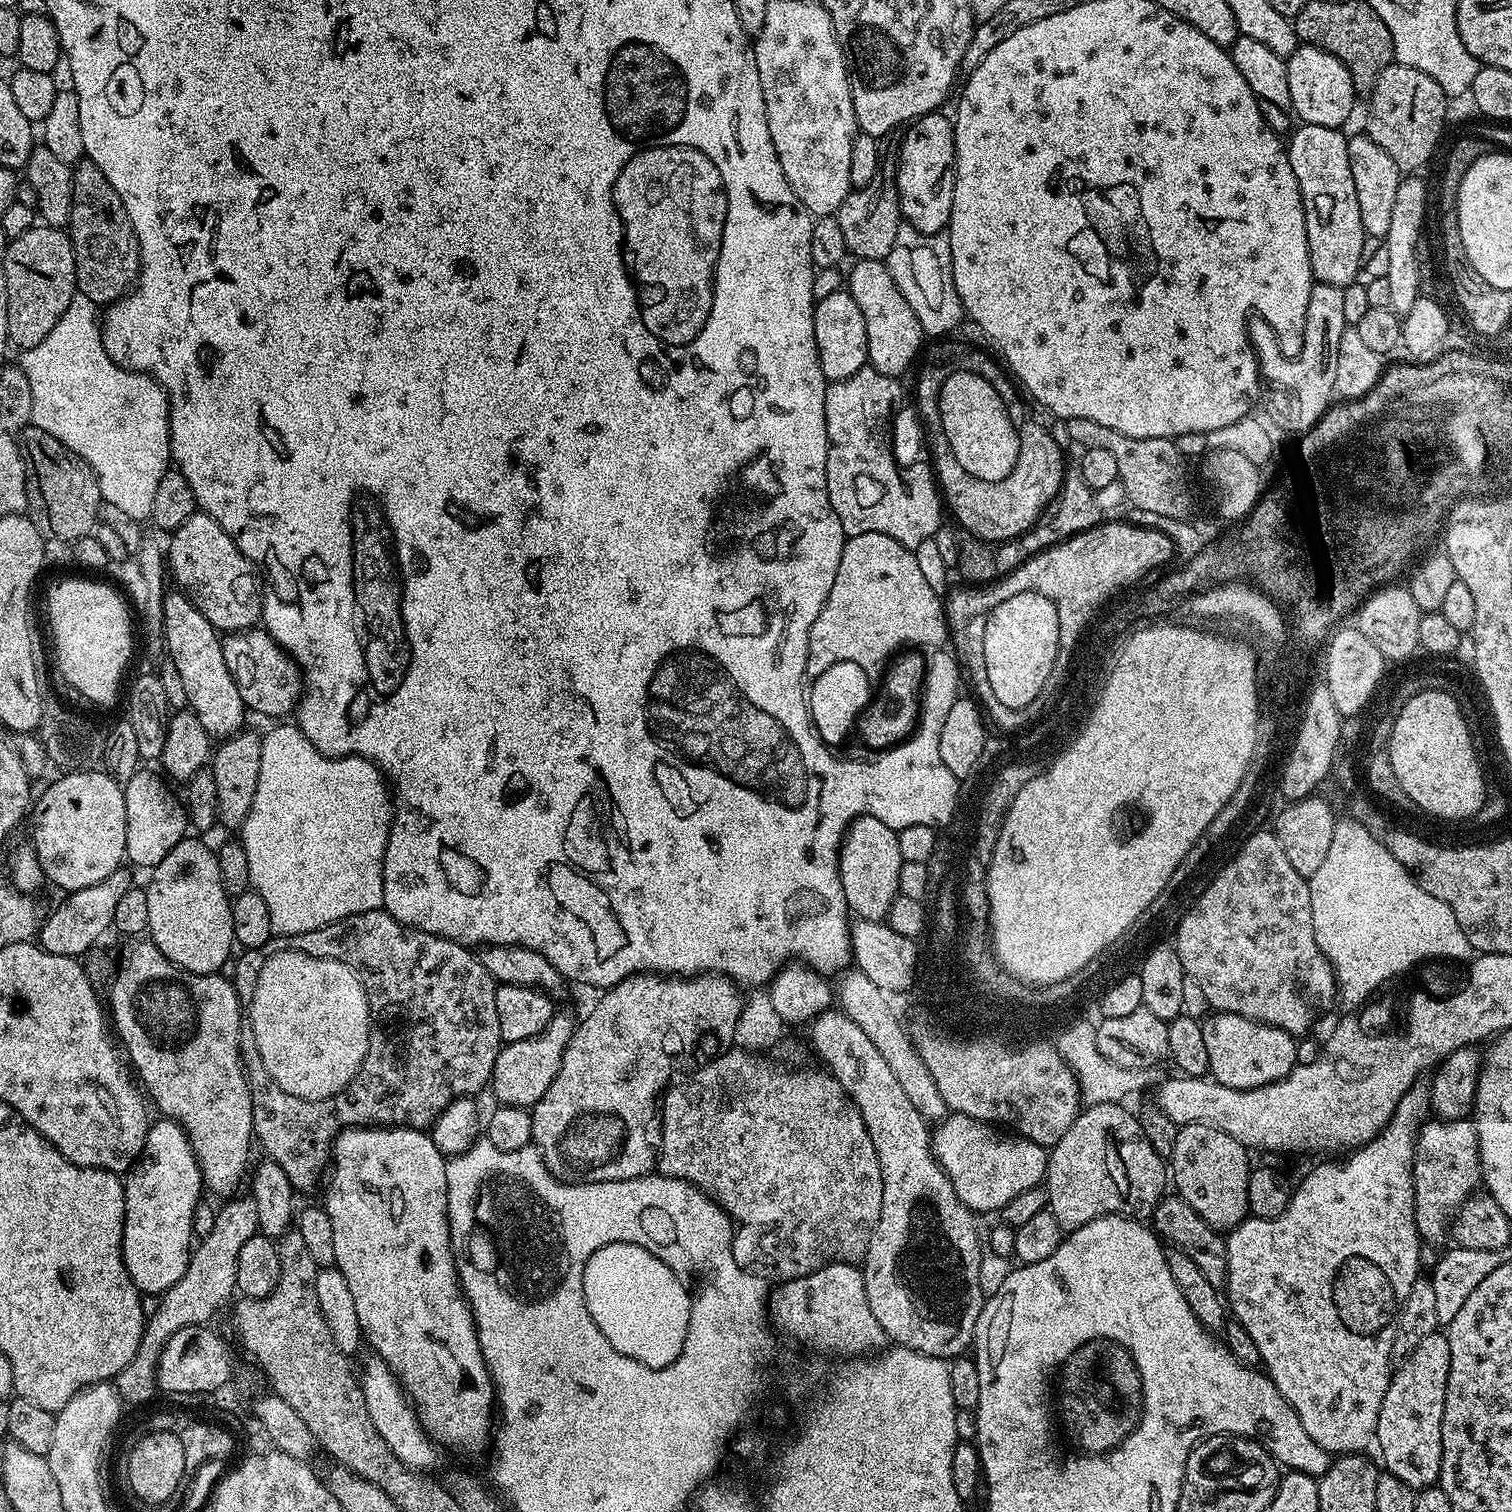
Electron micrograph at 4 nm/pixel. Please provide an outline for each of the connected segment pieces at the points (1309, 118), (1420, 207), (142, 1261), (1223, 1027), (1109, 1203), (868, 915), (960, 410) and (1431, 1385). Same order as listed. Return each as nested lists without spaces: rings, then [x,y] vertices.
[[[1301,43],[1294,54],[1287,57],[1286,63],[1290,78],[1291,111],[1296,116],[1300,115],[1299,119],[1305,124],[1343,129],[1344,123],[1352,116],[1352,107],[1358,103],[1358,97],[1352,75],[1340,61],[1339,55],[1328,48]]]
[[[1408,174],[1401,179],[1398,194],[1394,198],[1390,230],[1386,237],[1390,246],[1390,270],[1387,275],[1390,282],[1390,308],[1397,314],[1409,312],[1417,298],[1422,295],[1416,247],[1420,244],[1420,231],[1424,228],[1424,211],[1428,208],[1428,188],[1418,177],[1416,174]]]
[[[156,1118],[149,1123],[148,1133],[146,1134],[146,1142],[144,1148],[140,1152],[140,1157],[136,1159],[136,1163],[128,1169],[126,1175],[123,1177],[124,1182],[124,1237],[122,1238],[122,1254],[124,1255],[124,1265],[126,1270],[130,1274],[130,1278],[134,1282],[134,1286],[142,1294],[148,1292],[153,1298],[159,1297],[161,1294],[168,1291],[170,1286],[174,1286],[182,1278],[182,1274],[186,1270],[188,1265],[188,1257],[190,1255],[190,1249],[194,1244],[194,1235],[192,1231],[192,1218],[193,1212],[196,1209],[197,1204],[201,1203],[202,1189],[204,1188],[204,1180],[200,1177],[200,1167],[196,1161],[196,1155],[192,1152],[192,1147],[188,1141],[188,1135],[185,1134],[184,1128],[181,1124],[177,1124],[175,1120],[167,1118]]]
[[[1216,1012],[1203,1021],[1202,1038],[1206,1042],[1206,1054],[1210,1058],[1208,1067],[1211,1079],[1222,1086],[1238,1090],[1250,1090],[1263,1084],[1271,1084],[1292,1073],[1298,1063],[1296,1057],[1297,1037],[1278,1026],[1263,1024],[1238,1014]]]
[[[1123,1103],[1087,1105],[1072,1123],[1070,1130],[1066,1130],[1066,1134],[1056,1144],[1054,1155],[1048,1161],[1046,1187],[1048,1208],[1054,1218],[1058,1218],[1061,1229],[1081,1228],[1099,1216],[1148,1218],[1155,1213],[1156,1205],[1164,1199],[1164,1187],[1170,1184],[1165,1157],[1156,1153],[1154,1146],[1150,1146],[1139,1119],[1133,1113],[1131,1116],[1124,1107]]]
[[[857,816],[848,825],[847,832],[844,833],[844,842],[839,850],[840,881],[842,882],[842,890],[846,894],[848,911],[859,919],[887,921],[890,906],[894,906],[896,897],[900,895],[898,880],[899,875],[902,874],[904,859],[902,858],[902,850],[898,850],[899,837],[900,833],[897,829],[886,826],[886,822],[873,816]]]
[[[967,370],[949,371],[941,386],[940,408],[945,441],[966,474],[998,482],[1014,470],[1020,449],[1020,433],[1017,425],[1012,423],[1008,405],[1002,402],[985,378]]]
[[[1437,1330],[1432,1332],[1428,1337],[1423,1338],[1418,1346],[1414,1347],[1412,1353],[1402,1360],[1402,1363],[1393,1371],[1392,1380],[1388,1383],[1386,1390],[1386,1398],[1382,1398],[1382,1410],[1378,1410],[1378,1426],[1376,1427],[1375,1447],[1380,1447],[1379,1459],[1384,1459],[1383,1467],[1390,1473],[1394,1474],[1394,1478],[1402,1478],[1402,1482],[1406,1482],[1406,1486],[1414,1489],[1430,1488],[1439,1481],[1440,1467],[1442,1466],[1442,1410],[1446,1406],[1446,1382],[1450,1374],[1450,1342],[1447,1335],[1443,1331]]]

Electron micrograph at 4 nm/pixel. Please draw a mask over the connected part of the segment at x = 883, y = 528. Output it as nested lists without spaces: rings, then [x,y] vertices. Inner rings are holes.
[[[870,366],[858,370],[848,380],[833,380],[826,390],[826,434],[828,435],[828,453],[826,454],[826,486],[830,506],[834,514],[838,514],[838,522],[842,522],[845,537],[858,534],[886,534],[894,538],[902,546],[916,549],[922,542],[933,539],[936,531],[942,527],[942,496],[938,488],[926,486],[924,490],[910,490],[898,504],[878,500],[870,504],[870,482],[866,482],[866,470],[862,470],[862,450],[866,442],[866,410],[868,396],[882,394],[882,388],[888,392],[896,390],[901,381],[894,376],[887,376]]]

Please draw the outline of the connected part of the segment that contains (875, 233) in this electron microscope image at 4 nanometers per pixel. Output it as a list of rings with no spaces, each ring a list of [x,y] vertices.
[[[884,138],[879,141],[880,153],[878,154],[878,170],[874,178],[865,188],[858,188],[849,192],[842,202],[842,206],[834,214],[838,226],[842,226],[842,238],[846,238],[846,246],[849,253],[856,260],[882,260],[887,261],[890,250],[896,244],[898,230],[902,223],[900,214],[900,195],[896,185],[896,162],[898,159],[898,148],[895,143],[891,144],[891,139]]]

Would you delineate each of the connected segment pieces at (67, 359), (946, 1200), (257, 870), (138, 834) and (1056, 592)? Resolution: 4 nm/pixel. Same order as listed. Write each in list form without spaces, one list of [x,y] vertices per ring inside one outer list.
[[[72,296],[70,306],[62,310],[62,318],[58,318],[54,330],[50,330],[38,346],[27,349],[18,364],[24,369],[26,382],[30,382],[32,424],[46,430],[46,434],[62,442],[62,446],[78,454],[78,458],[92,467],[104,504],[118,506],[122,514],[130,514],[130,518],[144,522],[150,517],[154,490],[158,490],[162,474],[170,470],[172,451],[168,438],[168,395],[151,376],[118,366],[109,358],[102,342],[100,321],[98,305],[85,296]]]
[[[829,1010],[822,1013],[821,1016],[811,1021],[811,1028],[812,1048],[828,1063],[826,1065],[827,1071],[843,1086],[848,1097],[854,1102],[856,1109],[862,1114],[862,1121],[865,1122],[871,1141],[874,1142],[874,1149],[877,1150],[878,1162],[883,1174],[882,1210],[878,1214],[878,1222],[874,1226],[872,1237],[868,1239],[868,1248],[862,1257],[862,1271],[866,1282],[866,1302],[870,1302],[870,1310],[874,1313],[874,1318],[878,1318],[878,1326],[882,1326],[882,1330],[888,1335],[889,1341],[893,1345],[909,1348],[934,1358],[942,1358],[946,1362],[957,1356],[963,1356],[973,1347],[978,1318],[981,1310],[984,1309],[986,1299],[978,1286],[978,1262],[982,1251],[982,1236],[976,1233],[977,1217],[971,1209],[959,1200],[954,1186],[951,1185],[950,1178],[933,1155],[929,1121],[924,1119],[924,1115],[917,1110],[914,1102],[910,1102],[910,1098],[906,1098],[906,1093],[903,1092],[901,1084],[898,1083],[898,1078],[894,1078],[890,1066],[886,1066],[886,1061],[882,1058],[882,1054],[878,1054],[874,1042],[870,1042],[870,1038],[866,1038],[866,1034],[862,1034],[861,1028],[840,1010]]]
[[[276,722],[268,733],[263,733],[262,766],[258,766],[258,790],[254,790],[254,802],[250,806],[250,814],[246,814],[244,823],[238,829],[238,839],[246,852],[246,866],[250,868],[250,888],[257,892],[266,902],[266,910],[270,910],[270,922],[273,929],[281,936],[297,936],[310,930],[318,930],[325,924],[333,924],[345,920],[359,912],[376,912],[384,907],[384,879],[382,866],[388,845],[388,831],[392,829],[394,801],[390,795],[389,785],[376,765],[360,756],[323,756],[310,743],[292,722]]]
[[[146,768],[137,769],[124,782],[124,801],[126,802],[127,850],[125,857],[145,870],[150,870],[166,856],[178,841],[185,839],[189,823],[187,809],[181,799],[152,772]]]
[[[1101,522],[1061,544],[1034,554],[1034,558],[1018,566],[1009,576],[991,582],[960,586],[964,588],[953,587],[943,601],[944,619],[948,622],[951,651],[966,673],[971,687],[980,684],[978,692],[988,696],[990,678],[986,678],[986,622],[989,614],[999,604],[1006,602],[1006,598],[1014,598],[1014,594],[1023,592],[1037,592],[1054,602],[1054,610],[1058,610],[1058,630],[1064,628],[1064,636],[1058,634],[1058,642],[1064,640],[1064,652],[1056,652],[1060,657],[1060,668],[1056,668],[1056,672],[1064,672],[1064,660],[1074,660],[1072,643],[1082,638],[1082,630],[1087,626],[1088,619],[1095,614],[1096,607],[1103,600],[1110,599],[1119,588],[1162,567],[1171,558],[1172,550],[1174,543],[1171,538],[1155,526],[1139,528],[1136,524]]]

